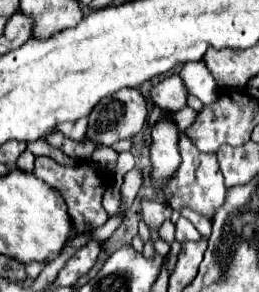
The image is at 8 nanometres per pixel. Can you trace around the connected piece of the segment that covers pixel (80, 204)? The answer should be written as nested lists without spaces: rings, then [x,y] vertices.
[[[37,156],[35,158],[33,174],[37,174],[43,182],[47,182],[49,186],[53,186],[63,196],[63,200],[67,204],[67,214],[69,214],[69,218],[71,218],[73,228],[75,228],[77,234],[83,234],[89,228],[103,226],[109,220],[109,214],[105,212],[105,208],[101,204],[103,194],[105,194],[107,186],[111,184],[111,176],[107,172],[99,172],[91,164],[87,164],[87,162],[81,162],[75,168],[69,168],[69,166],[57,164],[49,156]]]

